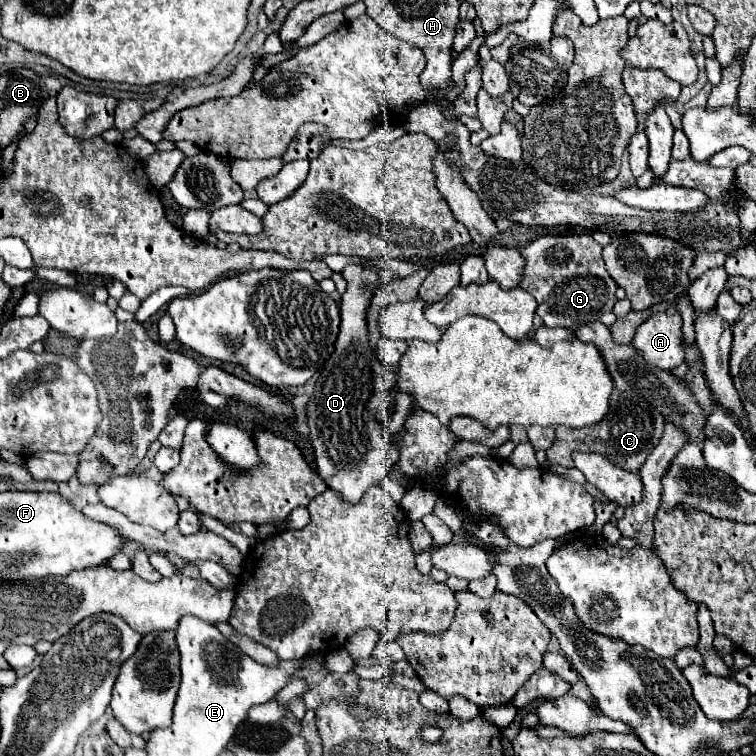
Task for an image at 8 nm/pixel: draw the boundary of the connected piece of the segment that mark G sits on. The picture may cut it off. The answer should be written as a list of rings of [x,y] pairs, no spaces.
[[[543,235],[519,249],[527,259],[521,287],[537,299],[537,315],[547,327],[579,327],[593,323],[615,305],[617,283],[607,275],[601,245],[589,235]]]

